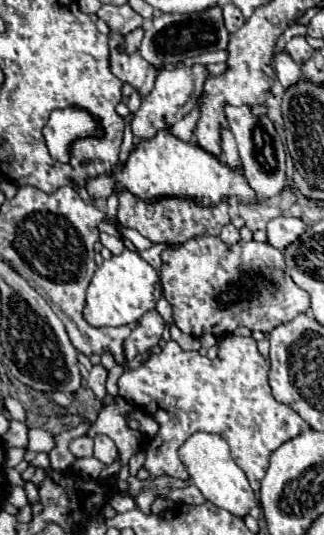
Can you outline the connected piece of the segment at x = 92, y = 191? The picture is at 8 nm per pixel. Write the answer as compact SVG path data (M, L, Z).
M169 127L157 131L157 135L151 139L141 139L123 165L113 167L111 173L87 179L85 189L93 199L107 199L113 193L129 191L145 203L153 203L163 197L191 199L201 207L215 207L229 197L237 197L245 205L257 203L255 191L249 187L241 167L229 167L195 141L185 143L173 137Z

